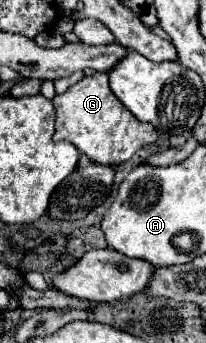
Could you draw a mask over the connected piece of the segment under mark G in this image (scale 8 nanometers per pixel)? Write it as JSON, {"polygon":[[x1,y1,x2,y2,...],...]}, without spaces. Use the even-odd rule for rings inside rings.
{"polygon":[[95,72,91,76,83,76,81,82,67,88,67,92,57,94,53,98,57,108,55,120,55,134,53,140,67,140,79,152,89,156,89,160,105,166,117,166,127,162,137,150,147,144,155,144,159,134,151,124,137,120,111,92,109,76]]}

